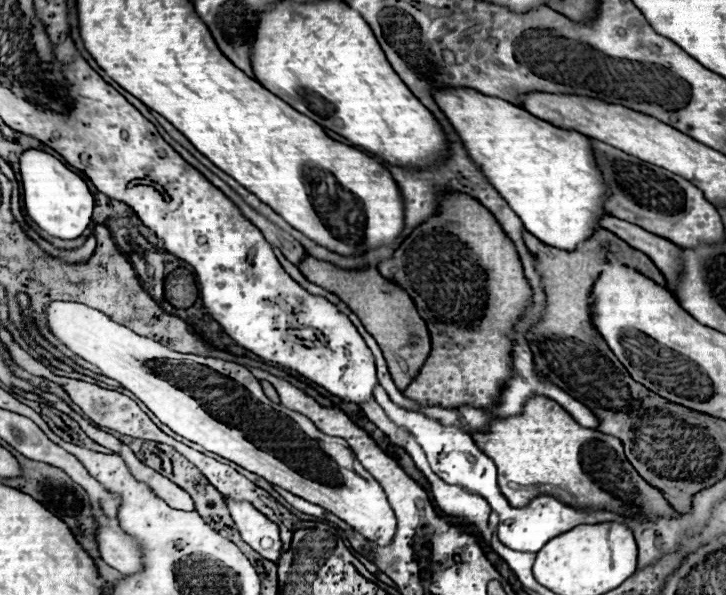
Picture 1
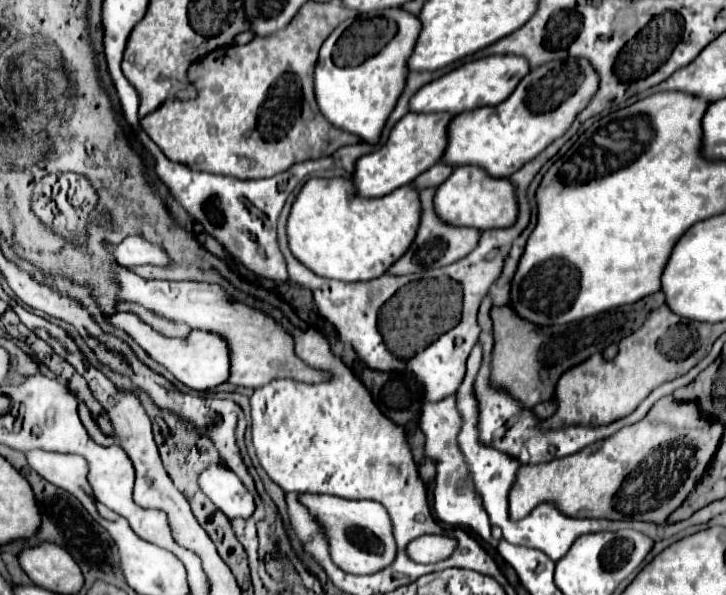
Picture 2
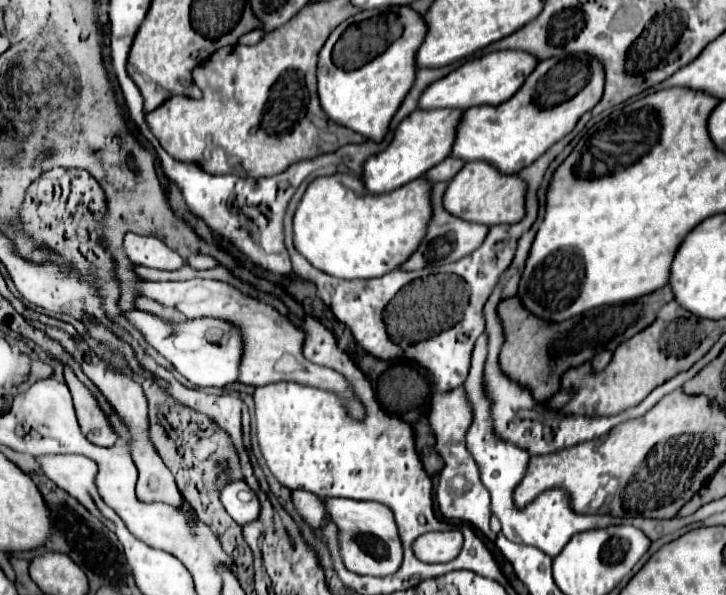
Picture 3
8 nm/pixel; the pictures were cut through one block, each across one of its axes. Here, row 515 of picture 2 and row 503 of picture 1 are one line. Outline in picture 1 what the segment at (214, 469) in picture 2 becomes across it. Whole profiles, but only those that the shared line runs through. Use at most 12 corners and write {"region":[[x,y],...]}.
{"region":[[224,502],[242,536],[266,560],[280,556],[278,526],[250,502]]}

